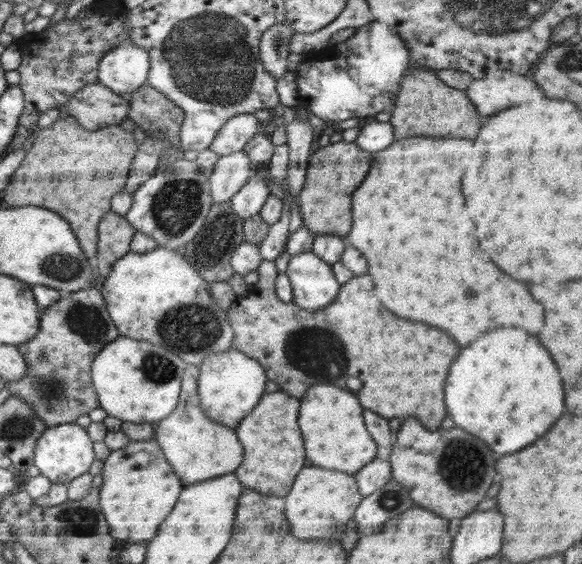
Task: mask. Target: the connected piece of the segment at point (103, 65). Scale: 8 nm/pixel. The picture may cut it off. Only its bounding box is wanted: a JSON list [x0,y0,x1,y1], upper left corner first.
[98,40,148,94]

